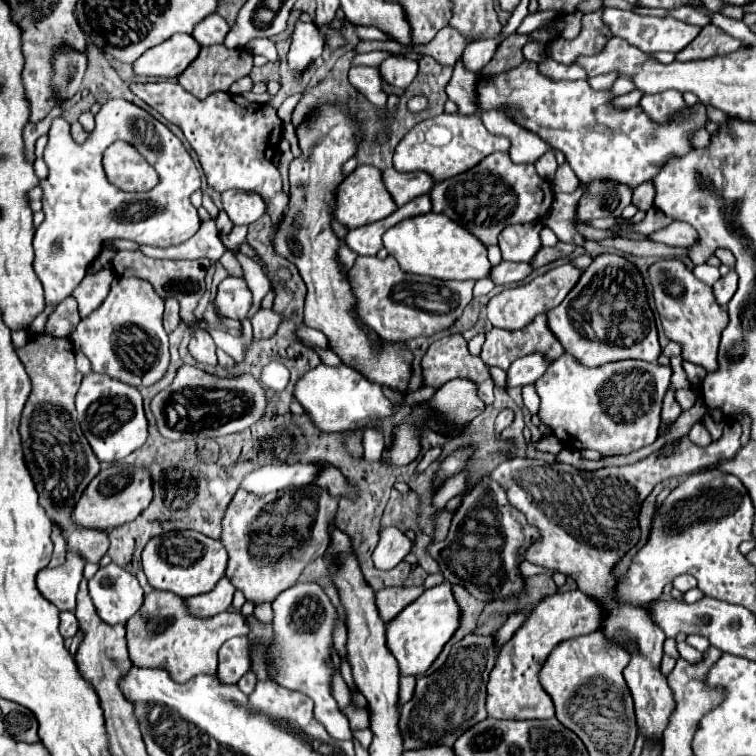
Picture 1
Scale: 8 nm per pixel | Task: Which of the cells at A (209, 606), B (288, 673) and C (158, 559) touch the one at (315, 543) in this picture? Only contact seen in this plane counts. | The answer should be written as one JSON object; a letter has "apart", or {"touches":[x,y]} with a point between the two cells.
{"A":{"touches":[231,581]},"B":{"touches":[284,590]},"C":{"touches":[227,556]}}

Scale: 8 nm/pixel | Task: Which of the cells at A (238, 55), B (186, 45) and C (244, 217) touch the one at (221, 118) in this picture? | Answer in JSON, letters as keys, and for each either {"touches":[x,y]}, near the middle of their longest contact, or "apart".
{"A":{"touches":[196,96]},"B":{"touches":[166,79]},"C":{"touches":[251,191]}}

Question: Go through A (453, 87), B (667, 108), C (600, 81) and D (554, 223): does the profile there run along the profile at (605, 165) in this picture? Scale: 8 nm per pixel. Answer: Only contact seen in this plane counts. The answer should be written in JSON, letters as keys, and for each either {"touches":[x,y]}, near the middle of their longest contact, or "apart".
{"A":{"touches":[476,95]},"B":{"touches":[662,121]},"C":{"touches":[595,89]},"D":{"touches":[582,187]}}

